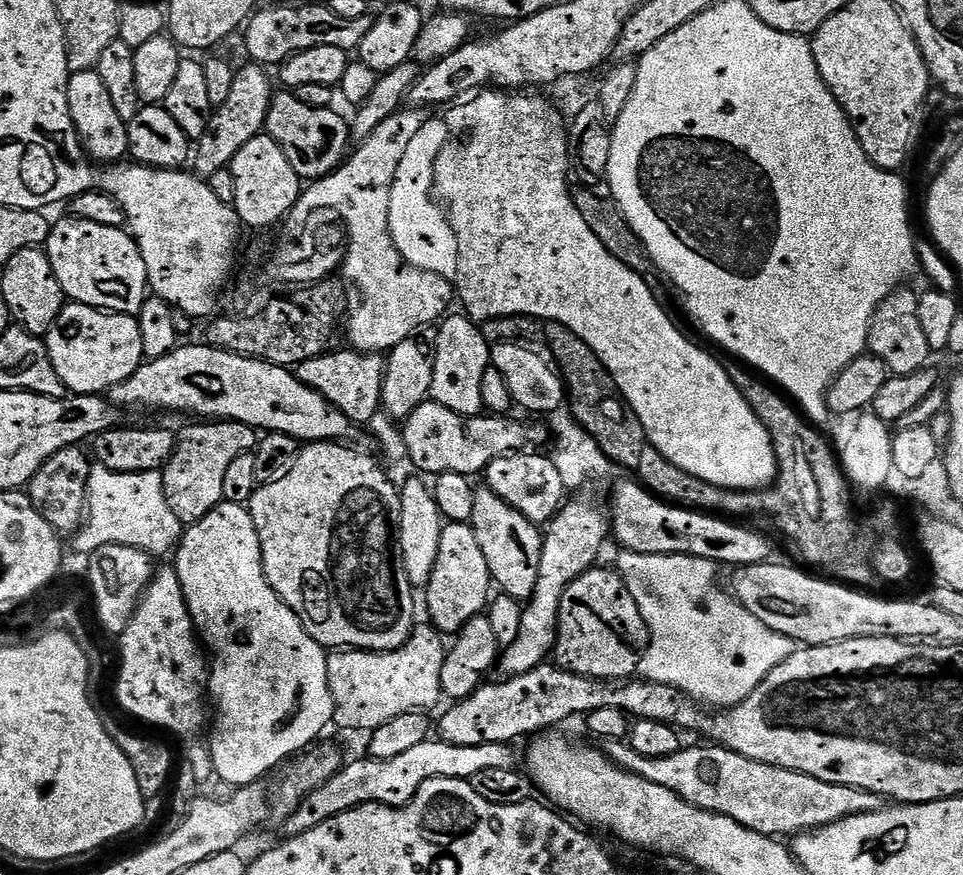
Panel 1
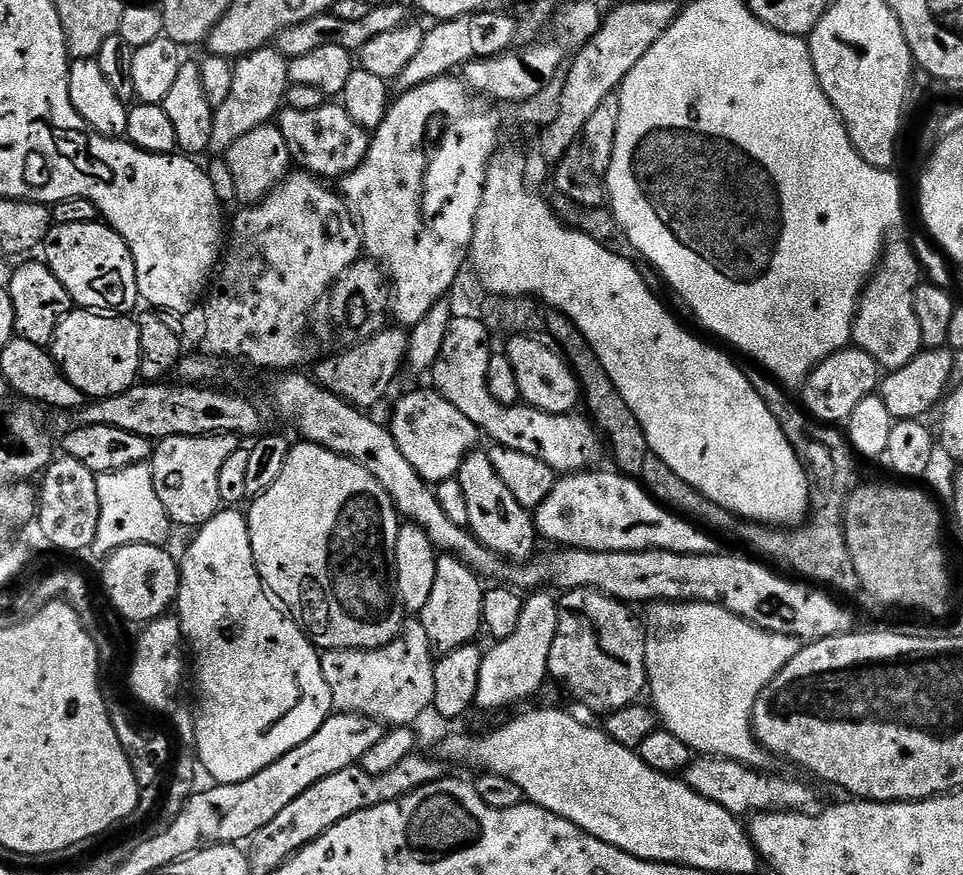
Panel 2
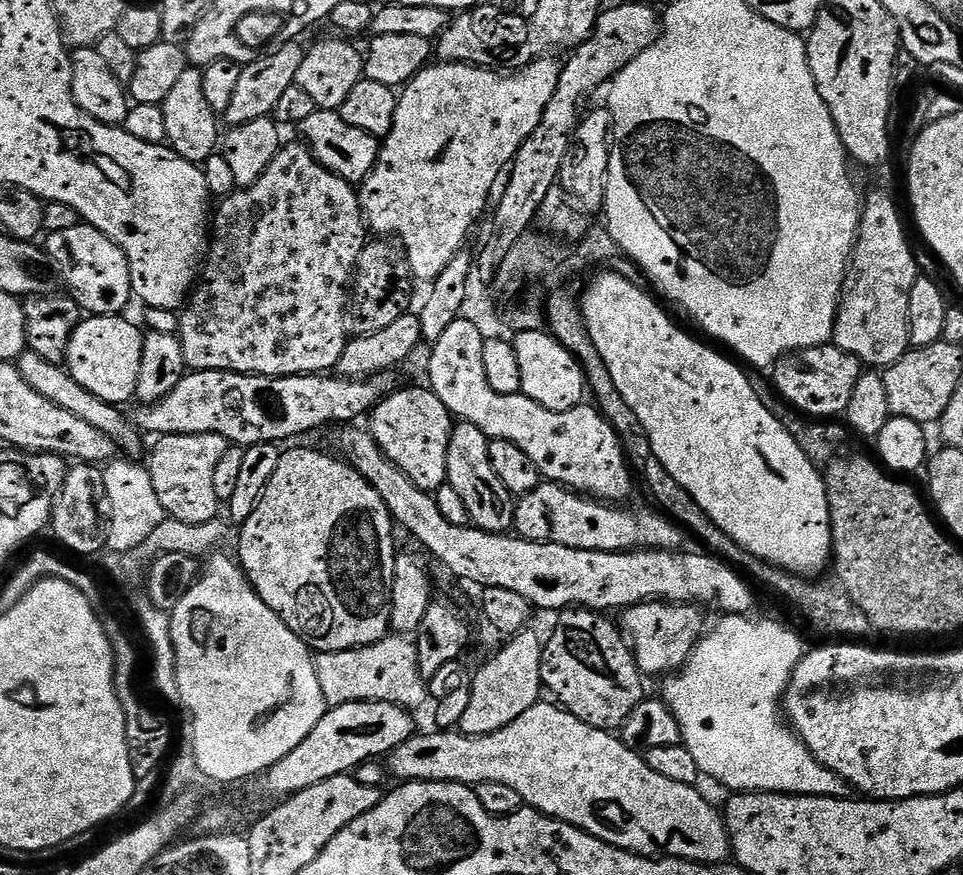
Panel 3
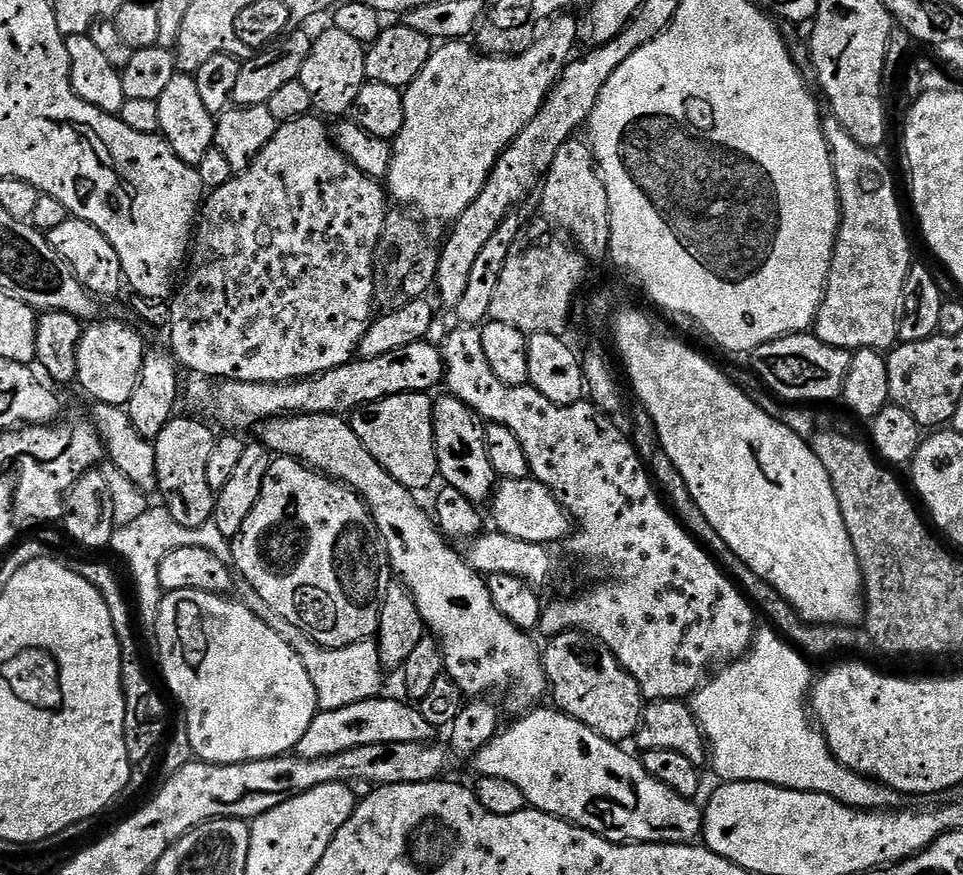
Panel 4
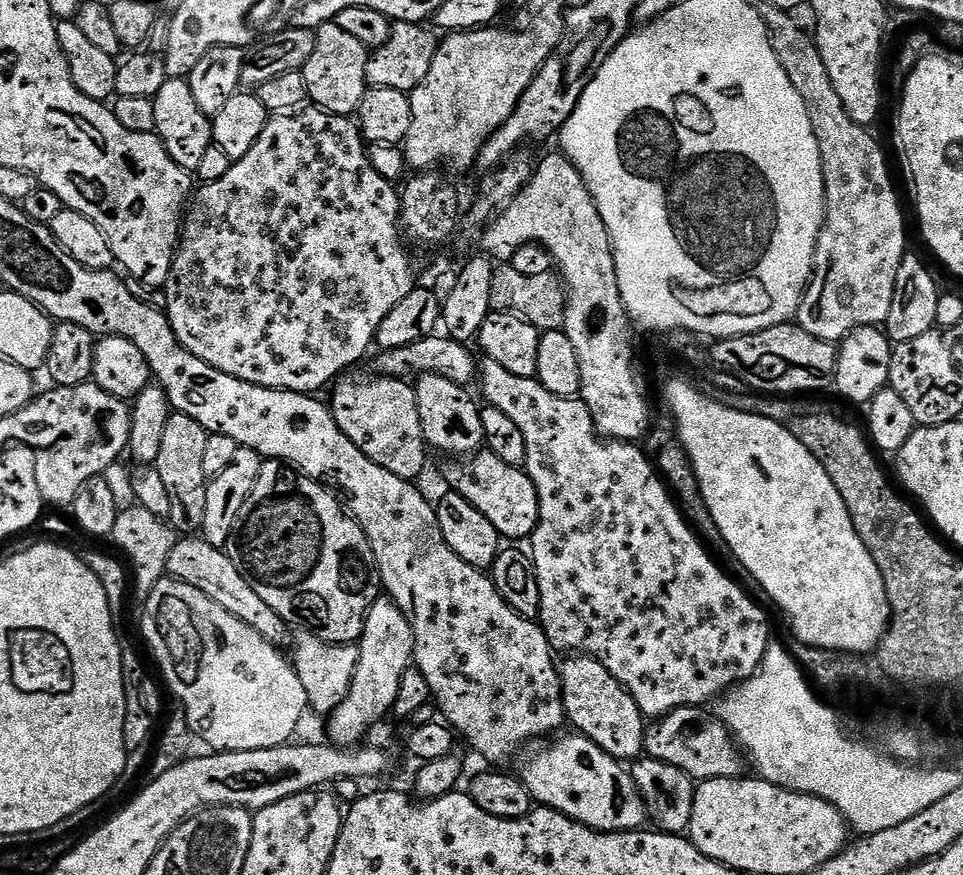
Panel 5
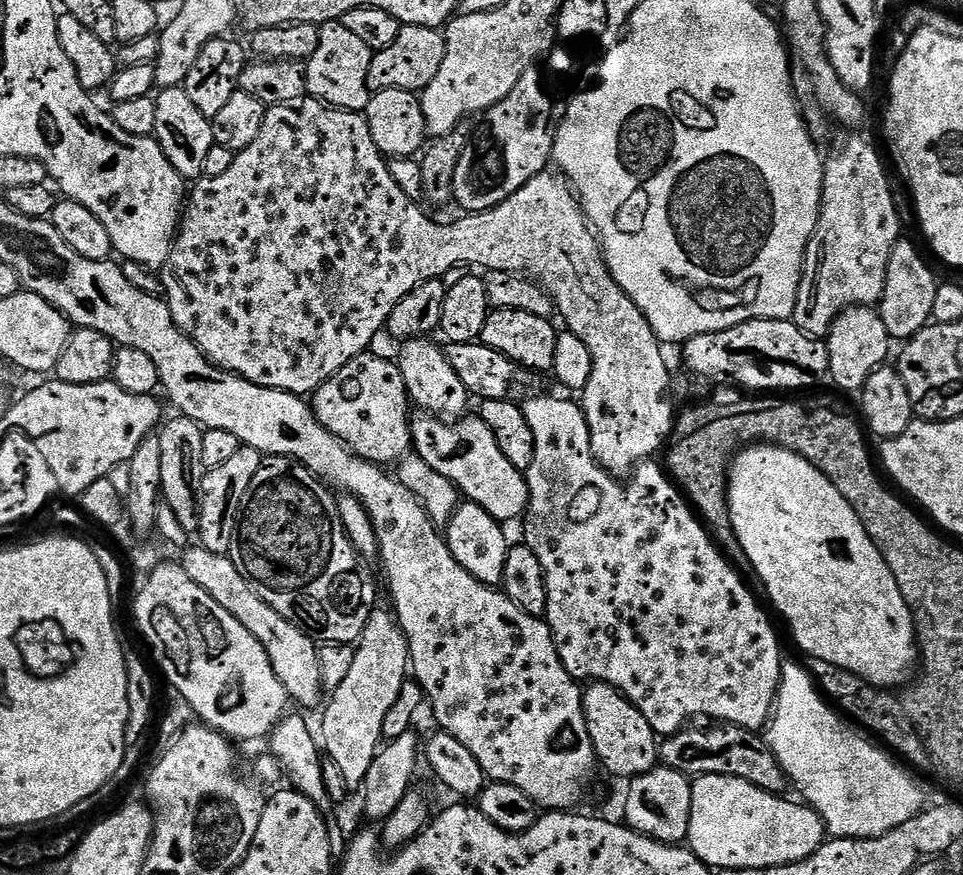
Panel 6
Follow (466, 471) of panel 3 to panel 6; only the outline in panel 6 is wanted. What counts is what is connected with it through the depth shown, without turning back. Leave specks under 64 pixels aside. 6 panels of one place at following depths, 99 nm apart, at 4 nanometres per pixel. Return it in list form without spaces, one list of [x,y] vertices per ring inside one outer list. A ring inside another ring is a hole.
[[[432,338],[406,340],[399,345],[398,363],[402,382],[408,391],[409,401],[419,411],[437,416],[439,420],[463,420],[470,412],[468,387],[462,382],[462,378],[458,378],[458,374],[454,374],[454,366],[450,366],[447,351],[443,347],[439,348],[434,341]]]

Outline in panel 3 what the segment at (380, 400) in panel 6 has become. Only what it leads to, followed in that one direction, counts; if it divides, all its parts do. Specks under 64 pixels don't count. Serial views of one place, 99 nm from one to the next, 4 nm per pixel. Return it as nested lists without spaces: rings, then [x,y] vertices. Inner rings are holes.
[[[404,388],[385,396],[370,413],[372,437],[384,454],[422,490],[435,494],[448,478],[446,450],[450,446],[454,417],[431,388]]]

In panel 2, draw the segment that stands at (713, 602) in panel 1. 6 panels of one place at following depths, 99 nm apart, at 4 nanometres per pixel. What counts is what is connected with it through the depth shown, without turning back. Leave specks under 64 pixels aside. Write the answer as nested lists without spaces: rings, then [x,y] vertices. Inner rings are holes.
[[[656,602],[648,610],[646,624],[650,631],[644,646],[644,661],[648,671],[646,692],[652,695],[651,707],[663,727],[670,734],[680,736],[693,753],[720,756],[750,768],[763,769],[770,756],[756,743],[752,734],[752,707],[765,686],[783,670],[790,658],[794,658],[794,654],[800,652],[801,641],[786,634],[767,632],[735,616],[721,604]]]

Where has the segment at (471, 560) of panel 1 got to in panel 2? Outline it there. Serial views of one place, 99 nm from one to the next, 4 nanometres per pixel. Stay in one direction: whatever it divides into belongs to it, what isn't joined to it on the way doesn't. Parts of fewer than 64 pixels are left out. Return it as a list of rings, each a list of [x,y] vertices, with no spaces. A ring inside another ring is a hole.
[[[440,554],[437,555],[436,558],[436,573],[434,574],[434,587],[432,589],[432,593],[430,594],[430,599],[426,601],[426,606],[422,606],[422,610],[418,614],[418,619],[420,620],[423,629],[426,630],[427,635],[427,641],[432,647],[433,653],[437,657],[445,656],[447,652],[453,652],[454,650],[458,650],[460,647],[462,647],[463,644],[471,644],[473,641],[475,641],[477,638],[476,635],[481,635],[482,632],[482,625],[484,622],[484,619],[482,618],[482,602],[484,601],[484,594],[486,591],[485,585],[483,584],[481,577],[477,576],[476,573],[472,572],[470,570],[470,566],[466,566],[459,560],[456,556],[449,556],[447,554]]]

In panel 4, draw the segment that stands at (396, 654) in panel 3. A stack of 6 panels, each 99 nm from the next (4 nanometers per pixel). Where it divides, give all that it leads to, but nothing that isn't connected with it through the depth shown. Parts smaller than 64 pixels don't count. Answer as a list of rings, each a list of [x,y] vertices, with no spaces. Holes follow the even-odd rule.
[[[239,575],[233,581],[232,592],[235,599],[246,607],[246,610],[261,618],[266,626],[269,626],[302,658],[310,680],[314,683],[317,707],[321,711],[344,709],[348,705],[373,699],[379,695],[378,690],[382,684],[384,667],[380,660],[379,645],[373,639],[364,640],[362,643],[354,643],[348,647],[323,648],[320,644],[314,643],[302,630],[298,629],[298,626],[294,626],[292,622],[287,622],[282,614],[275,613],[244,576]]]

